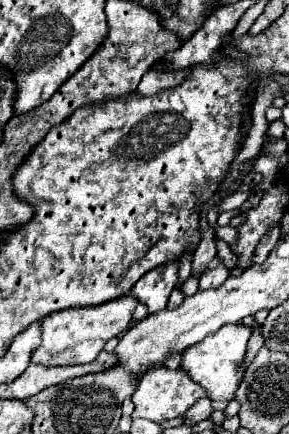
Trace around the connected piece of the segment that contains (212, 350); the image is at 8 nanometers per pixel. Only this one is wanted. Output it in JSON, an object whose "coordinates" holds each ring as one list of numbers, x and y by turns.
{"coordinates":[[225,324,225,328,219,328,215,334,207,336,205,340,189,346,181,354,181,368,207,390,207,396,211,400,233,400,235,390,239,388,239,382,243,378,243,358,247,350,247,342,251,336,251,328,245,328,243,324]]}

